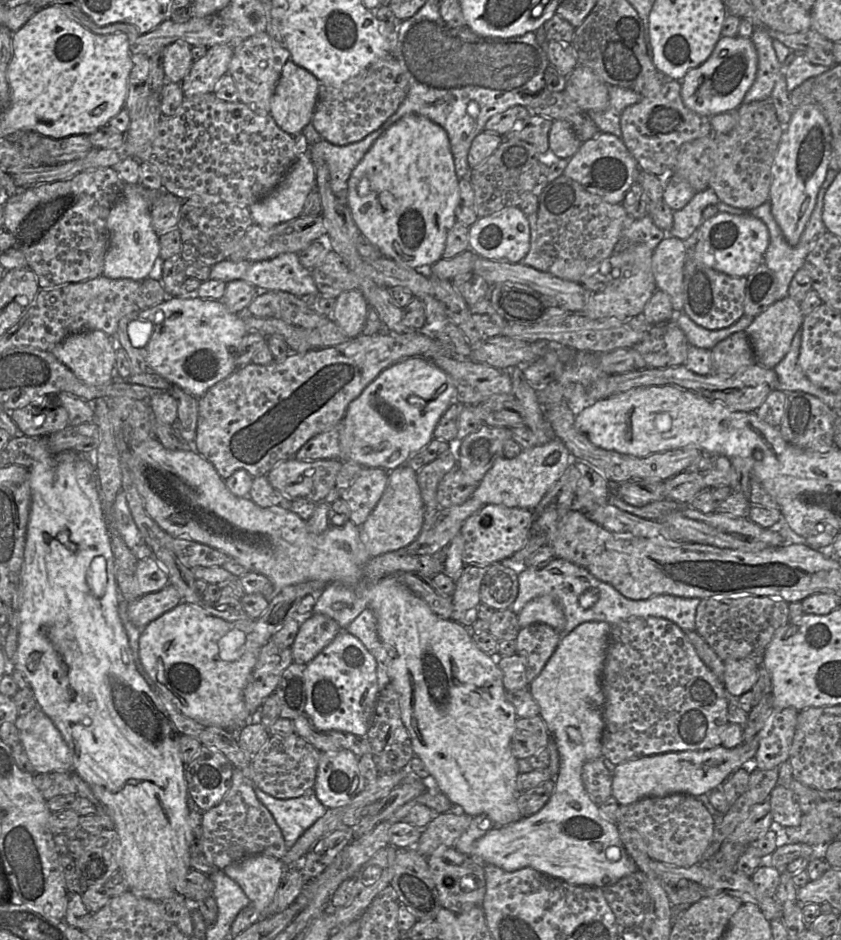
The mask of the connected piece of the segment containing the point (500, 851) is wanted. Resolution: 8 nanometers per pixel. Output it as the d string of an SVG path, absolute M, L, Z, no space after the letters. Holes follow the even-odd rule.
M588 621L578 625L561 640L542 671L533 679L528 689L539 707L550 737L559 753L559 772L555 777L555 789L545 806L537 813L502 827L494 827L478 839L473 846L474 856L482 864L492 864L505 871L530 867L545 875L572 885L604 888L638 870L627 853L615 823L607 820L586 792L582 782L585 763L602 759L602 735L605 727L603 707L605 696L601 686L601 674L611 625L603 621ZM610 847L619 849L619 860L607 858Z

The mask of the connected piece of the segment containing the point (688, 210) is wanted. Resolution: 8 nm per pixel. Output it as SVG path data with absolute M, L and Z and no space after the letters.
M709 187L697 192L684 208L674 211L673 226L667 235L687 241L703 222L703 210L709 205L716 206L718 202L718 196Z

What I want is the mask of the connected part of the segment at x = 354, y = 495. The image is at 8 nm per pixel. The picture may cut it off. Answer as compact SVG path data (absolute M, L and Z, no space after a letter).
M363 467L352 483L342 491L343 499L350 510L350 521L360 527L379 502L389 472L383 468Z

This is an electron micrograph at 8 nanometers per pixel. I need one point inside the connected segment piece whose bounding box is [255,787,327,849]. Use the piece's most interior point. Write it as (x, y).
(294, 816)

